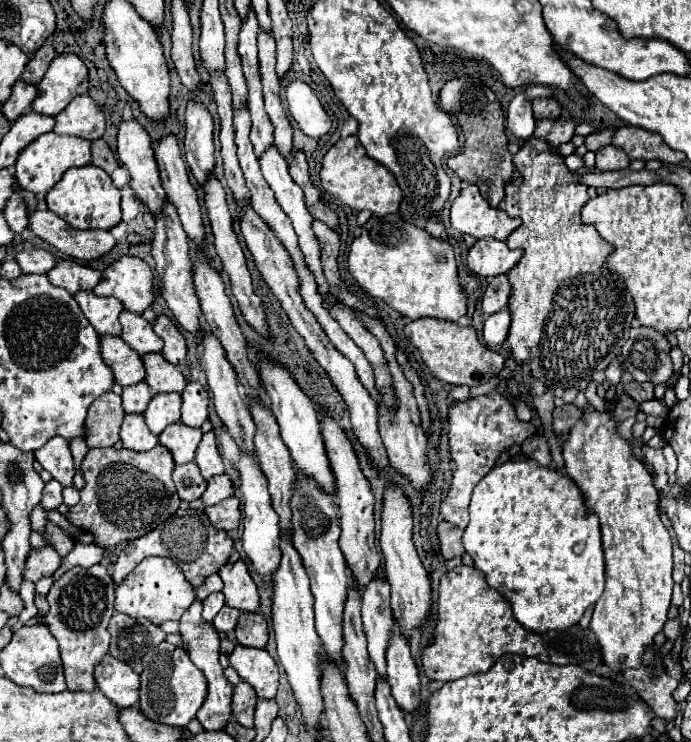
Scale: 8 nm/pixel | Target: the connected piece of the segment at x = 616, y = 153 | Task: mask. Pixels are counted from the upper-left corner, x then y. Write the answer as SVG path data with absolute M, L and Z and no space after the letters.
M604 146L596 152L596 170L624 170L628 168L630 158L614 146Z

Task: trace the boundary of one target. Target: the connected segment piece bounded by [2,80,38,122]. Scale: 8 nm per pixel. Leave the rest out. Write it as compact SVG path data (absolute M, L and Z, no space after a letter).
M18 80L16 86L12 86L12 96L8 98L8 102L4 102L4 108L2 108L4 116L14 122L20 114L24 114L24 110L28 110L28 106L36 98L36 94L38 94L38 90L34 84Z

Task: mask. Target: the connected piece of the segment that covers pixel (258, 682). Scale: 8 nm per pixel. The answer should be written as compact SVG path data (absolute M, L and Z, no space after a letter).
M236 644L230 654L230 666L238 672L238 676L248 682L258 698L274 698L278 688L278 666L274 658L260 648L246 648Z

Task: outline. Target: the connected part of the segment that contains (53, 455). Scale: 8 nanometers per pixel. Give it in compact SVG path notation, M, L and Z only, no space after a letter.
M54 436L42 448L38 448L34 452L34 456L42 464L42 468L48 470L52 474L52 478L58 480L62 486L72 484L72 476L76 472L74 470L74 458L72 458L70 446L64 438Z

